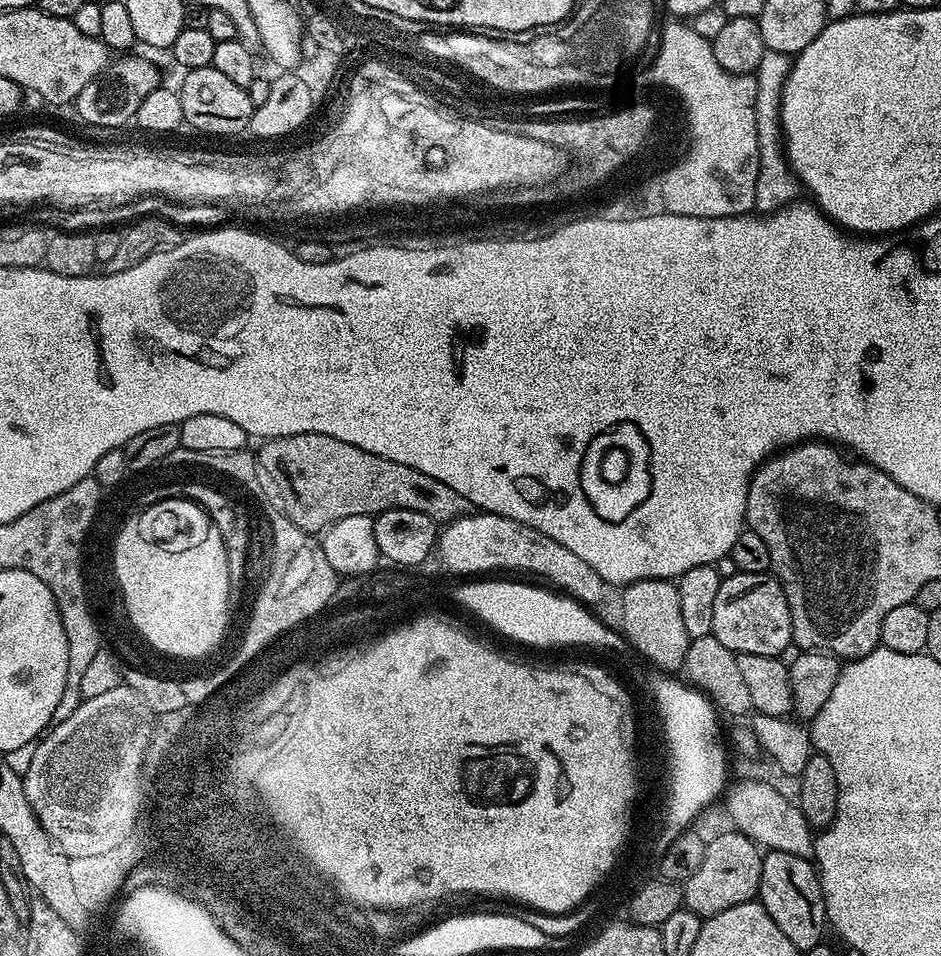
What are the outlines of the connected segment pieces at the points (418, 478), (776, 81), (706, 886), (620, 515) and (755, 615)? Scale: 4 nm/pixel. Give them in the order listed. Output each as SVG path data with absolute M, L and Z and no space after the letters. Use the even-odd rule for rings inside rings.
M303 432L293 436L274 436L263 441L258 452L258 468L268 475L268 480L284 495L288 505L283 505L283 515L294 526L304 532L323 533L328 525L342 518L350 518L354 514L377 517L382 512L398 510L414 510L418 514L426 514L438 526L449 524L469 515L473 511L472 503L458 490L446 486L446 482L438 482L438 478L430 478L430 474L422 474L422 470L414 470L414 466L402 466L402 462L390 462L390 458L382 458L378 454L370 454L370 450L358 450L358 446L350 446L350 442L338 442L338 438L326 434Z
M767 51L755 73L755 125L758 131L759 172L755 186L754 210L761 215L772 215L795 201L800 191L796 174L788 165L783 148L783 132L780 128L781 91L791 68L791 57L787 53Z
M741 831L720 835L714 842L704 846L702 866L698 866L698 870L694 870L694 874L684 881L683 907L701 918L707 918L722 914L722 910L730 910L730 906L742 906L756 900L760 894L763 861L761 846Z
M612 420L612 424L604 424L600 432L588 436L588 444L584 444L584 452L580 452L580 464L576 464L576 484L580 484L580 496L584 496L588 512L592 512L600 524L624 524L628 516L644 508L654 486L651 460L648 448L624 448L624 420Z
M736 571L734 578L721 580L718 595L714 598L712 636L718 638L726 650L737 654L779 657L780 652L792 643L792 623L786 594L776 577L768 572L750 574Z

